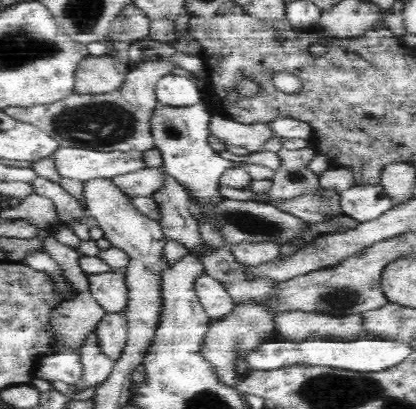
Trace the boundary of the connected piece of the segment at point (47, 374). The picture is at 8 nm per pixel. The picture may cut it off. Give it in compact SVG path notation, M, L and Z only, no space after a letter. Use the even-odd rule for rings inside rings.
M56 352L39 357L31 374L45 381L63 380L70 385L82 374L80 357L79 352Z

